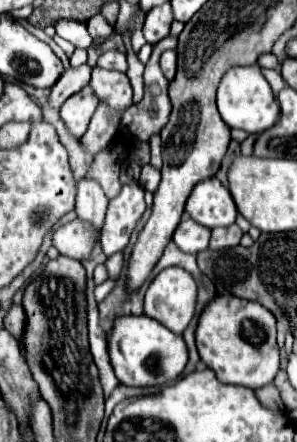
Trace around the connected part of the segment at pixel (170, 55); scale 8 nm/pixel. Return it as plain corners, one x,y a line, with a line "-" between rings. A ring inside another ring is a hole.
166,50
160,56
160,68
168,80
174,78
174,74
176,74
176,52
174,50

